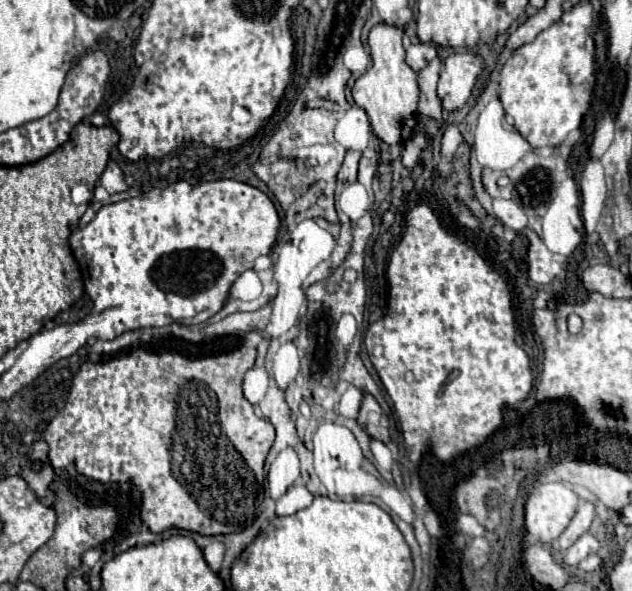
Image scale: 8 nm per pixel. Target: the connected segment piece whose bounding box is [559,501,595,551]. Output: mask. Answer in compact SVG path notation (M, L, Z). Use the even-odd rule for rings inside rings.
M585 501L585 509L577 509L577 513L571 519L569 527L559 537L561 551L569 549L569 545L573 545L583 533L587 533L589 527L591 527L591 523L593 523L593 519L595 519L595 509L589 509L589 501Z

